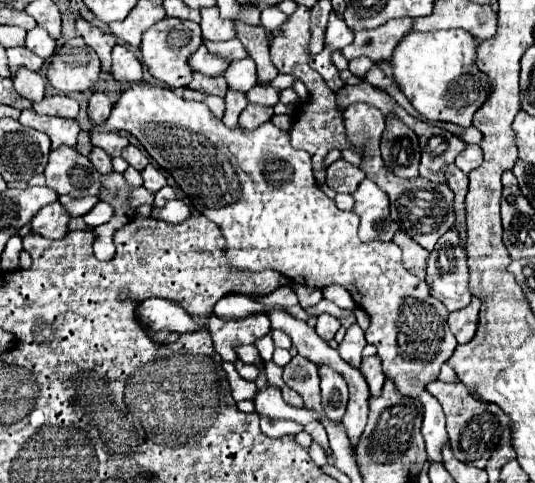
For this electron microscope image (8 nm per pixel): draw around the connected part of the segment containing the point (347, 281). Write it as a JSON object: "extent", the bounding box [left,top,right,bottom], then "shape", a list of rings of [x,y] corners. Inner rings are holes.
{"extent":[90,83,458,463],"shape":[[[136,83],[122,91],[110,119],[100,127],[92,127],[90,133],[92,131],[128,131],[130,135],[134,135],[148,151],[148,155],[174,177],[178,187],[190,197],[192,205],[204,217],[220,225],[228,241],[226,259],[232,267],[242,271],[272,269],[298,285],[318,289],[324,289],[328,285],[346,287],[356,305],[362,307],[370,317],[366,341],[378,349],[378,357],[382,359],[386,377],[394,379],[402,393],[424,403],[422,433],[426,439],[428,461],[442,463],[442,447],[448,441],[444,411],[442,405],[418,381],[418,377],[438,377],[442,365],[440,361],[446,361],[458,345],[456,337],[446,325],[448,311],[444,305],[438,305],[434,297],[430,297],[428,285],[422,279],[404,269],[402,251],[396,243],[362,243],[358,239],[358,215],[354,215],[352,211],[340,211],[334,201],[322,193],[312,175],[310,155],[296,151],[290,145],[290,137],[286,131],[274,127],[272,121],[266,121],[254,131],[242,127],[230,129],[220,119],[216,119],[204,103],[186,101],[164,85],[148,83]]]}

